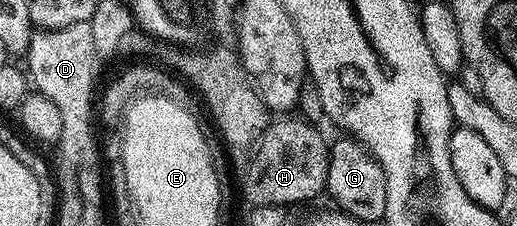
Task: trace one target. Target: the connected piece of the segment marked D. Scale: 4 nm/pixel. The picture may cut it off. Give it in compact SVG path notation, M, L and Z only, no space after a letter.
M88 23L66 25L53 31L37 30L26 56L26 67L34 67L31 86L39 94L50 97L62 117L59 158L72 159L72 167L76 167L76 171L84 171L84 175L92 175L92 167L102 167L102 155L99 150L96 152L96 135L92 132L92 90L96 87L96 63L98 56Z

